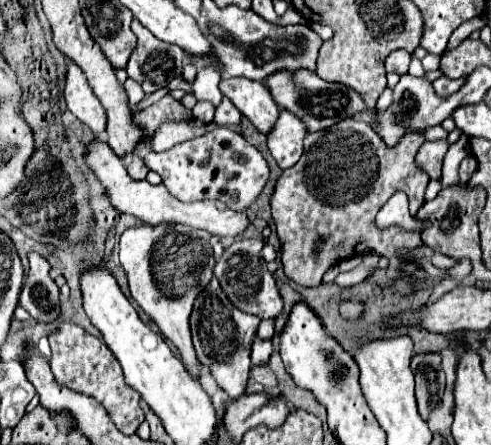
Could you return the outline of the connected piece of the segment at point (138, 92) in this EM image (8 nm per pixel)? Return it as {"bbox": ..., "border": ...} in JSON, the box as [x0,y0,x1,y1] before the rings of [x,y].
{"bbox":[124,77,144,105],"border":[[[130,77],[126,79],[126,83],[124,83],[124,87],[126,87],[126,93],[128,93],[128,99],[130,99],[130,105],[138,105],[142,99],[144,99],[144,91],[142,91],[142,87],[138,85],[138,83],[134,83]]]}

